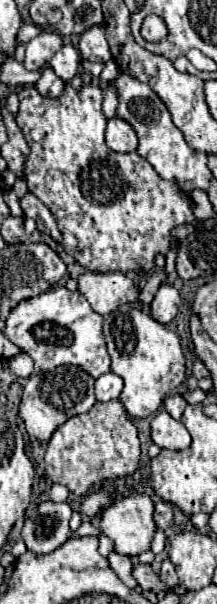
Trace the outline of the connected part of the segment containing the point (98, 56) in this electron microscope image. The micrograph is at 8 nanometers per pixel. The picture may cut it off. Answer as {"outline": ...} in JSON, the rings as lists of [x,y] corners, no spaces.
{"outline":[[[100,26],[90,28],[88,32],[84,32],[84,36],[80,38],[78,48],[80,48],[82,58],[88,60],[88,62],[108,62],[112,58],[110,50],[108,50],[106,36],[104,36]]]}

